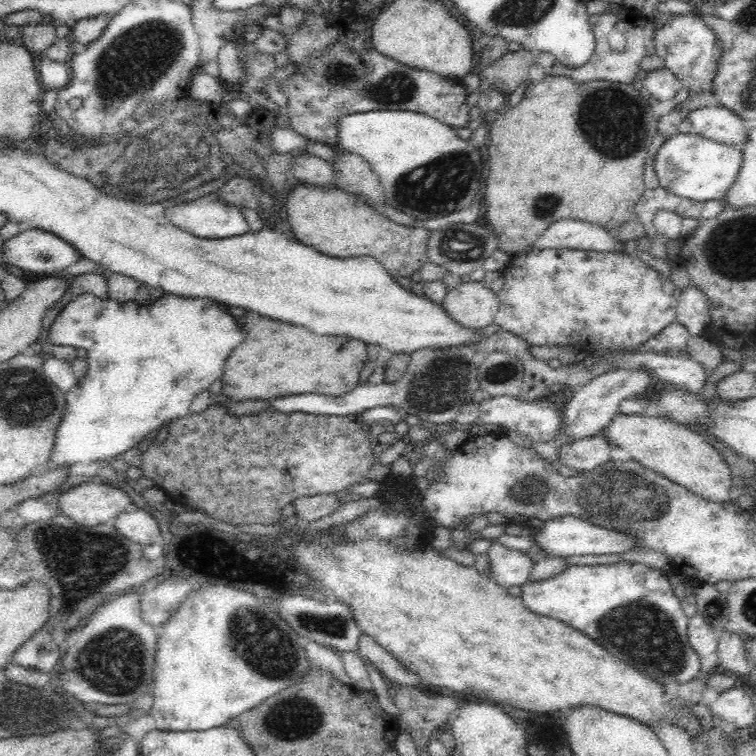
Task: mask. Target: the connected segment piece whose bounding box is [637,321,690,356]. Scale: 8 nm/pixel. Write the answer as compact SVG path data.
M672 322L672 325L666 326L660 334L652 336L646 343L637 348L638 352L653 352L659 355L686 355L686 348L689 333L687 329L678 322Z

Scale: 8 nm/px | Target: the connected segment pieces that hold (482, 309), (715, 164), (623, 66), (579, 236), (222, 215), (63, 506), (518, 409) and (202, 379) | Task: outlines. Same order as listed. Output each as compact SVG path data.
M470 281L447 291L441 302L444 311L457 324L470 329L494 323L498 313L498 297L483 281Z
M676 132L661 144L653 168L660 181L659 186L682 198L708 202L726 197L738 177L742 161L743 152L739 146L722 144L691 132Z
M622 7L616 12L592 14L588 23L594 33L595 49L590 60L578 68L564 66L564 76L573 78L575 82L585 83L591 80L609 80L610 82L634 82L640 68L640 63L646 56L655 54L655 28L652 20L642 16L638 11Z
M566 218L552 223L532 248L621 253L621 243L604 227L594 226L579 219Z
M210 193L193 202L170 206L166 219L197 238L232 238L250 230L240 209Z
M88 479L84 484L74 486L66 492L60 494L60 498L50 498L54 500L60 514L80 523L86 527L100 525L106 522L112 522L120 513L124 512L124 508L131 502L126 494L126 491L121 489L120 484L106 485L105 482L99 480Z
M547 395L542 398L524 402L518 397L497 396L487 400L482 400L478 404L478 416L475 420L476 426L485 424L495 424L504 426L506 430L514 430L524 434L532 442L546 442L554 440L556 432L562 426L563 405L554 403L552 396Z
M84 293L80 296L73 298L58 314L54 326L50 328L49 339L58 345L65 345L74 347L75 349L84 348L88 353L89 370L76 383L74 388L65 392L66 410L60 417L59 424L56 426L54 434L54 444L52 450L50 450L50 459L48 467L50 469L55 468L69 468L76 464L90 465L91 463L105 464L109 460L118 458L119 454L124 454L127 450L136 448L140 442L144 440L156 437L159 433L163 434L166 425L177 418L182 418L190 413L190 405L192 400L196 398L196 395L208 390L209 386L215 381L221 378L223 373L224 362L226 358L230 356L232 348L236 348L244 338L246 338L246 332L242 328L236 326L236 320L232 314L226 312L224 306L218 306L217 301L211 298L184 298L176 296L175 294L164 293L158 300L152 302L148 306L138 304L135 300L118 302L110 298L104 300L98 298L92 293Z

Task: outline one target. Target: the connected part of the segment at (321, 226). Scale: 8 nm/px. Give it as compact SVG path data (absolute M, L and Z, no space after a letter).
M334 184L319 188L318 186L296 186L285 196L286 220L290 224L290 230L294 234L294 239L302 244L314 248L321 254L326 254L332 258L356 258L360 256L370 256L388 271L393 279L398 277L409 277L418 272L428 259L428 240L430 231L424 228L414 228L395 224L392 220L379 214L371 208L367 202L363 202L360 197L353 196L344 190L338 189Z

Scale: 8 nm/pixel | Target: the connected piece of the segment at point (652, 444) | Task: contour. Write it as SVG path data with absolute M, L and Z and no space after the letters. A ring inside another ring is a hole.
M616 412L603 428L602 434L613 448L621 448L630 454L632 461L639 462L648 470L664 475L670 481L684 486L690 492L709 501L731 502L731 469L727 462L702 435L662 416L644 416L640 413Z

